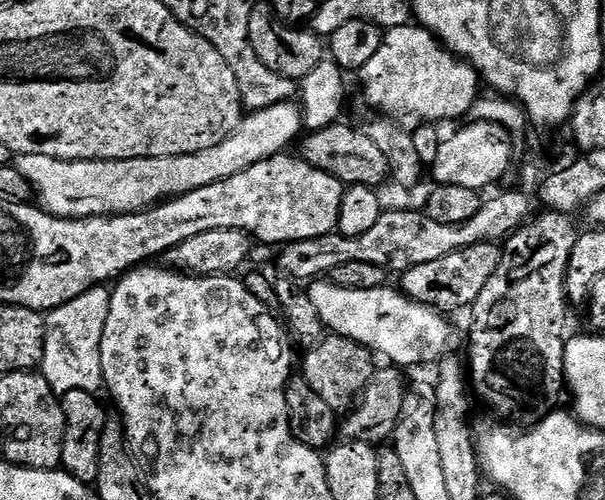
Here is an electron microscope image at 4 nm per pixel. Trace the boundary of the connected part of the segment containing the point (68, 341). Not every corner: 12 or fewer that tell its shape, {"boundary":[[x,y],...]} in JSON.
{"boundary":[[111,290],[46,315],[41,373],[62,396],[104,389]]}

